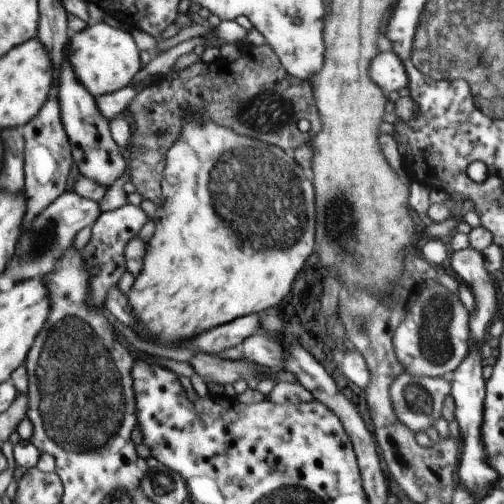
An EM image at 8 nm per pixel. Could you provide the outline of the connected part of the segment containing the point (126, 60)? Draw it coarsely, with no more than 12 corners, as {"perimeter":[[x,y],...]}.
{"perimeter":[[103,21],[70,33],[75,80],[96,97],[127,87],[141,62]]}

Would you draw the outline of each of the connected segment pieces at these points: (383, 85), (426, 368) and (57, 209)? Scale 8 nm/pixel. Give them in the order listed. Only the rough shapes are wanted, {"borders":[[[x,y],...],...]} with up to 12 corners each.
{"borders":[[[381,52],[369,76],[387,94],[407,86],[397,54]],[[422,288],[392,347],[417,378],[448,377],[467,354],[468,312]],[[72,190],[55,198],[19,234],[5,276],[44,278],[93,226],[97,202]]]}

